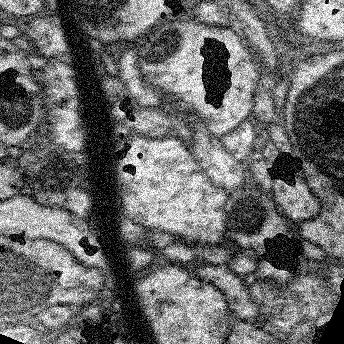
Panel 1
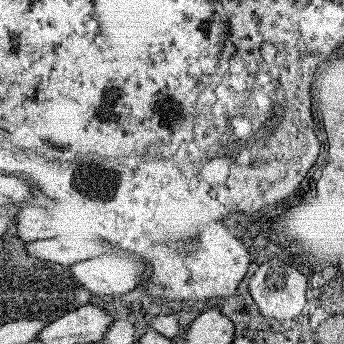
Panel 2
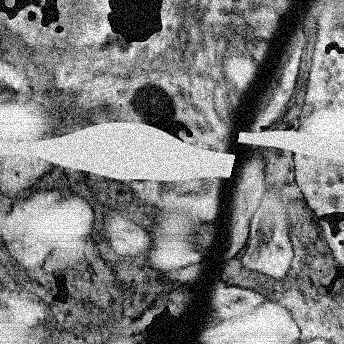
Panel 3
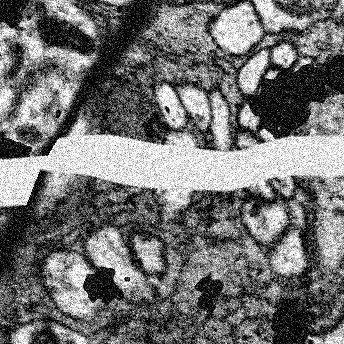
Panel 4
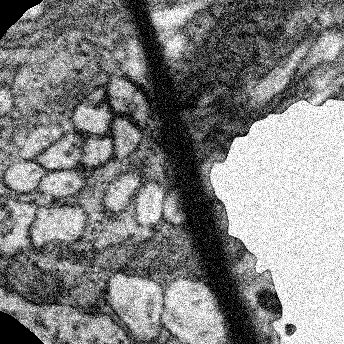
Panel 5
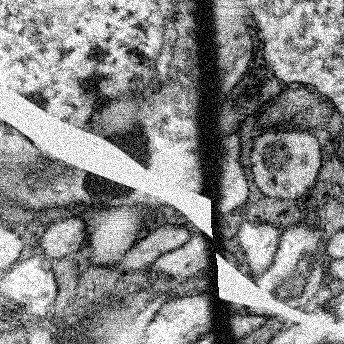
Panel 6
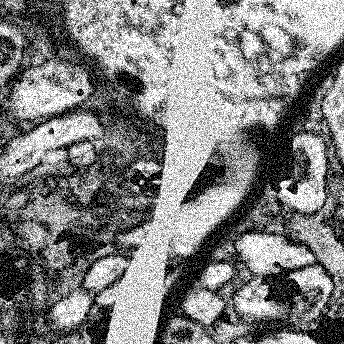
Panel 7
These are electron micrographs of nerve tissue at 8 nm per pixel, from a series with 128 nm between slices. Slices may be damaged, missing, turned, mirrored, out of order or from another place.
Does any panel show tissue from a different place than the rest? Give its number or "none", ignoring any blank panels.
1

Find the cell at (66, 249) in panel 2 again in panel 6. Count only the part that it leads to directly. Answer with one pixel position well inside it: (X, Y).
(142, 254)

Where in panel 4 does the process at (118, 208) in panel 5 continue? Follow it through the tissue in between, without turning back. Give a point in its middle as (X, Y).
(221, 130)

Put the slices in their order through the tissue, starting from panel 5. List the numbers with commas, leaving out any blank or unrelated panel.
5, 4, 7, 3, 6, 2

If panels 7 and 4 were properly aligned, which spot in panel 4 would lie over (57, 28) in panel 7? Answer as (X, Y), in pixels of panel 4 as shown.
(25, 297)

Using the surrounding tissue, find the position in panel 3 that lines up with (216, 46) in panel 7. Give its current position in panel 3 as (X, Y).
(204, 50)

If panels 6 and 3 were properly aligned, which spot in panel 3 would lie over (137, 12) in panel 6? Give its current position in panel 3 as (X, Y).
(193, 17)

